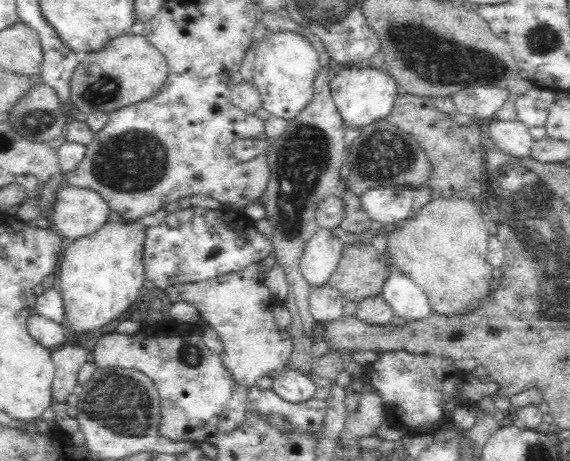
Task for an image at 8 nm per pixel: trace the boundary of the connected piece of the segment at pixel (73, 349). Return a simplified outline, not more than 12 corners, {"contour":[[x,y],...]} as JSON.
{"contour":[[81,346],[52,349],[52,399],[75,394],[77,373],[91,360]]}

